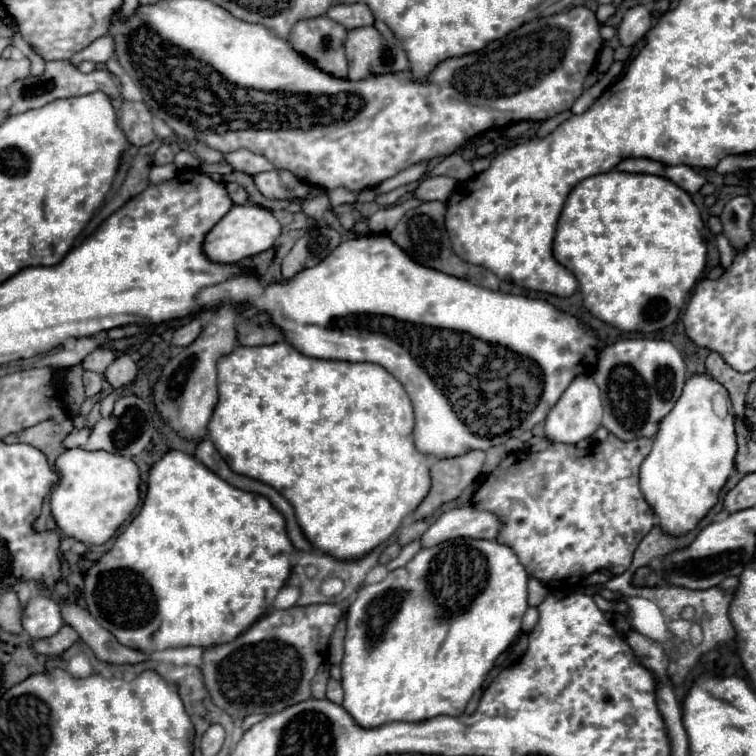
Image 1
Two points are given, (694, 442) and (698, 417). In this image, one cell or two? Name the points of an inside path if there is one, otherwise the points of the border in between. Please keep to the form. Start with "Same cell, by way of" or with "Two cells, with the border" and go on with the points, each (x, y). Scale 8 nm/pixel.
Same cell, by way of (701, 431)

